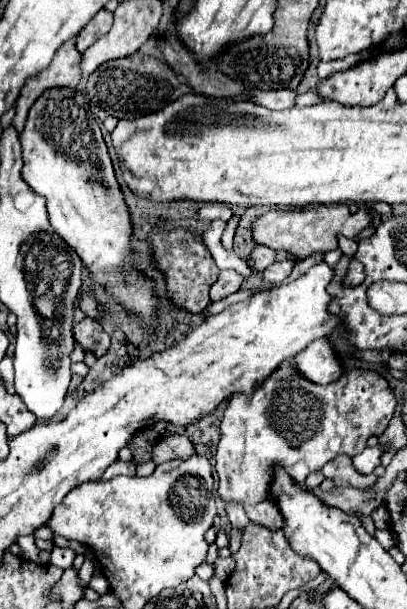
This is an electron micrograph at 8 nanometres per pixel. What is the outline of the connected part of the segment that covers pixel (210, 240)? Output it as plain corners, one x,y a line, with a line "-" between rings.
213,221
213,223
211,223
211,227
207,229
207,233
203,235
203,241
205,241
205,245
209,247
211,255
213,255
213,249
223,247
223,245
221,245
221,235
223,235
225,225
227,225
225,221

